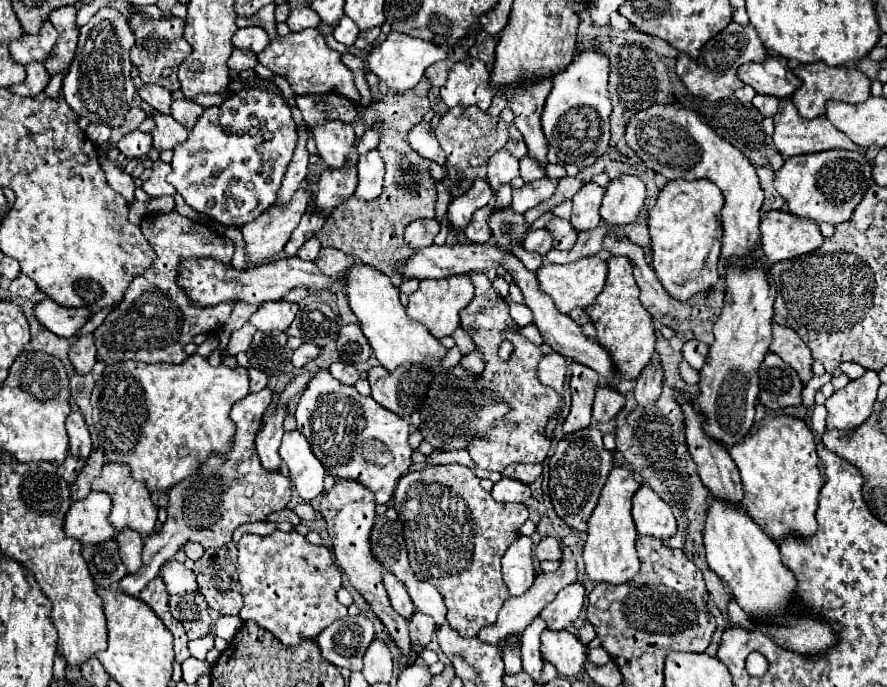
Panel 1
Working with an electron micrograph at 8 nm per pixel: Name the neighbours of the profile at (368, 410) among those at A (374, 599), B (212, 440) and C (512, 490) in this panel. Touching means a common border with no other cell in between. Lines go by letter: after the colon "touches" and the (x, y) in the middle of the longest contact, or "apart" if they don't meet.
A: touches (360, 486)
B: apart
C: apart

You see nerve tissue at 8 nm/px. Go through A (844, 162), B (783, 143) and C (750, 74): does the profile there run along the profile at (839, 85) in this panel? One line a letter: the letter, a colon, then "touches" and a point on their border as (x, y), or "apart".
A: apart
B: touches (801, 115)
C: touches (798, 78)

